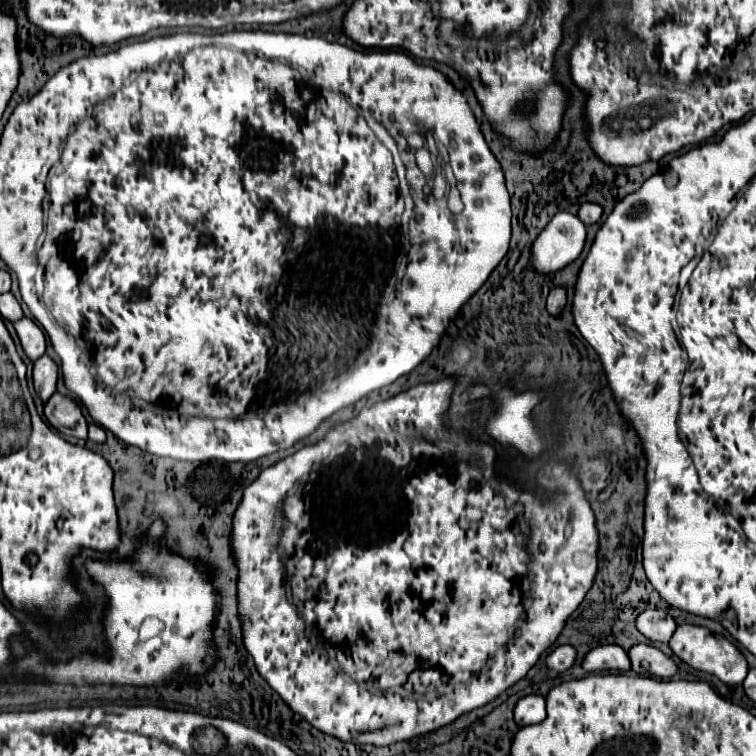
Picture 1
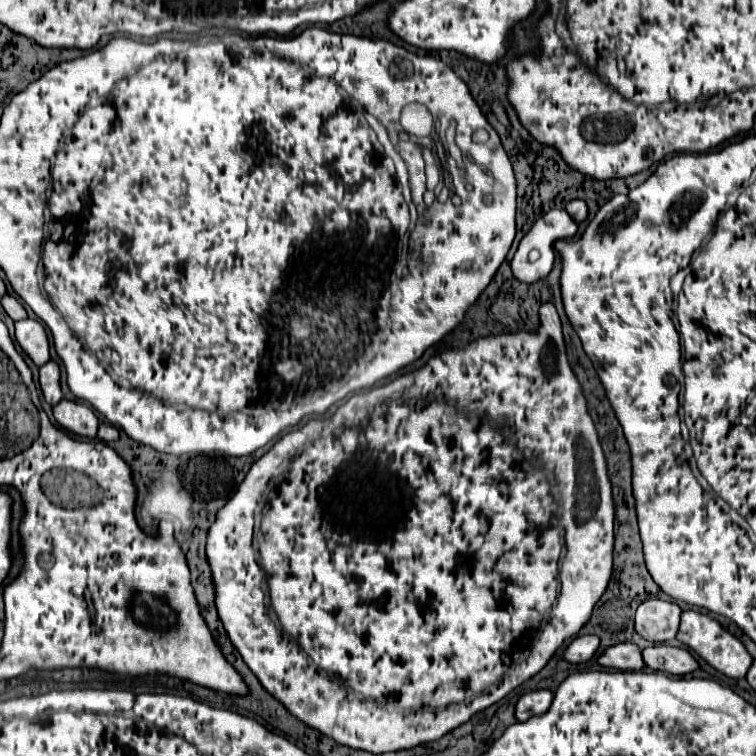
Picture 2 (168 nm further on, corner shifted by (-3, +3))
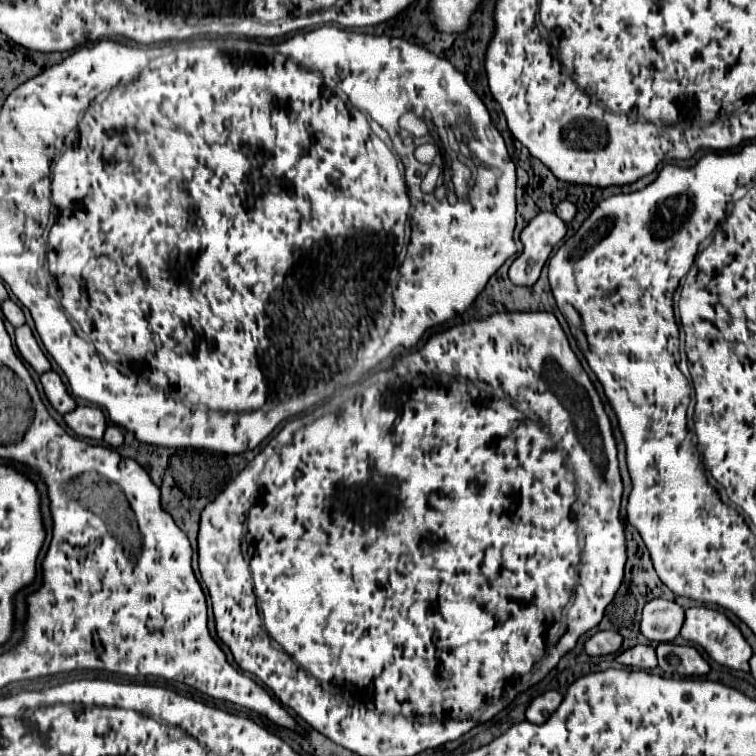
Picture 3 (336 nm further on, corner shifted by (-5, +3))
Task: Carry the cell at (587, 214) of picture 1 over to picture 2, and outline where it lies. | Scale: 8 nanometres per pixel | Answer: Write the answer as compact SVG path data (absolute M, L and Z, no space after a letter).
M572 200L572 202L568 202L568 204L566 204L566 210L568 210L568 214L570 214L576 222L584 222L584 220L588 218L588 206L586 206L586 202L582 202L582 200Z

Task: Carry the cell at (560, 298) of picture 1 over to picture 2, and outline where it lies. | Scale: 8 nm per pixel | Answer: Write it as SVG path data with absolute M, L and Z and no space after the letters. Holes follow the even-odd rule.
M546 302L546 304L542 304L542 306L540 306L540 322L542 322L542 324L540 324L540 328L538 328L538 330L536 330L536 332L534 332L534 334L532 334L532 332L514 332L514 334L498 334L498 336L488 336L488 338L480 338L480 340L476 340L476 342L472 342L472 344L468 344L468 346L466 346L466 348L458 348L458 350L448 350L448 352L444 352L444 354L440 354L440 356L434 356L434 358L432 358L432 360L428 360L428 364L426 364L426 366L424 366L424 368L420 368L420 370L416 370L416 372L410 372L410 374L404 374L404 376L400 376L400 378L396 378L396 380L392 380L392 381L390 381L390 382L388 382L388 384L386 384L386 386L382 386L382 388L374 388L374 390L370 390L370 392L364 392L364 394L358 394L358 396L352 396L352 398L350 398L350 402L346 402L346 404L344 404L344 406L342 406L342 408L338 408L338 412L336 412L336 414L334 414L334 416L332 416L332 418L330 418L330 420L316 420L316 424L322 424L322 430L320 430L320 436L316 436L316 438L314 438L314 436L312 436L312 442L310 442L310 424L306 424L306 426L303 426L303 427L301 427L301 428L300 428L300 429L295 429L295 431L294 431L294 430L292 430L292 431L290 431L290 432L288 432L288 433L287 433L287 434L285 434L285 435L284 435L284 436L282 436L282 437L281 437L281 438L280 438L280 439L279 439L279 440L278 440L278 441L277 441L277 442L276 442L276 443L275 443L275 444L274 444L274 448L272 448L272 450L270 450L270 452L268 452L268 454L264 454L264 456L262 456L262 458L260 458L260 460L258 460L258 462L256 462L256 464L254 464L254 466L252 466L252 468L250 468L250 472L248 472L248 474L246 474L246 478L244 478L244 482L242 482L242 484L240 484L240 488L238 488L238 492L236 492L236 494L234 494L234 496L232 496L232 498L230 498L230 500L228 500L228 504L226 504L226 506L224 506L224 508L222 508L222 510L220 510L220 512L218 512L218 518L216 518L216 522L214 522L214 526L210 526L210 532L208 532L208 544L206 544L206 554L208 554L208 562L210 562L210 566L212 566L212 576L214 576L214 584L216 584L216 608L218 608L218 616L220 616L220 620L222 620L222 624L224 624L224 628L226 628L226 632L228 632L228 636L230 636L230 640L232 640L232 644L234 644L234 646L236 646L236 648L238 648L238 652L240 652L240 654L242 654L242 658L244 658L244 662L246 662L246 664L248 664L248 668L250 668L250 670L252 670L252 672L254 672L254 674L256 674L256 678L258 678L258 680L260 680L260 682L262 682L262 686L264 686L264 688L266 688L266 690L268 690L268 692L270 692L270 694L272 694L272 696L274 696L274 698L276 698L276 700L280 700L280 702L282 702L282 704L284 704L284 706L286 706L286 708L288 708L288 710L290 710L290 712L292 712L292 714L294 714L294 716L296 716L296 718L298 718L298 720L302 720L302 722L304 722L304 724L308 724L308 726L312 726L312 728L316 728L316 730L320 730L320 732L322 732L322 734L326 734L326 736L328 736L328 738L332 738L332 740L336 740L336 742L338 742L338 744L344 744L344 746L350 746L350 748L358 748L358 750L366 750L366 752L372 752L372 754L382 754L382 752L396 752L396 750L406 750L406 748L414 748L414 746L418 746L418 744L424 744L424 742L432 742L432 740L438 740L438 738L442 738L442 736L444 736L444 734L446 734L446 732L450 732L450 730L454 730L454 728L458 728L458 726L460 726L460 724L464 724L464 722L468 722L468 720L470 720L470 718L472 718L472 714L476 714L476 712L480 712L480 710L484 710L484 708L488 708L488 706L492 706L492 704L496 704L496 702L498 702L498 700L502 700L502 698L504 698L504 696L506 696L506 694L508 694L508 692L512 692L512 690L514 690L514 688L516 688L516 686L520 686L520 684L522 684L522 682L526 682L526 680L528 680L528 678L532 678L532 676L534 676L534 674L536 674L536 672L540 672L540 670L542 670L542 668L544 668L544 666L546 666L546 662L548 662L548 660L550 660L550 656L552 656L552 654L554 654L554 652L556 652L556 650L558 650L558 648L560 648L560 646L562 646L562 644L564 644L564 640L568 640L568 638L570 638L570 636L574 636L574 634L576 634L576 632L578 632L578 630L580 630L580 628L582 628L582 626L584 626L584 624L586 624L586 622L588 622L588 618L590 618L590 614L592 614L592 608L594 608L594 604L596 604L596 602L598 602L598 600L600 600L600 596L602 596L602 594L604 594L604 590L606 590L606 586L608 586L608 580L610 580L610 576L612 576L612 552L610 552L610 550L612 550L612 546L614 546L614 532L612 532L612 528L614 528L614 506L612 506L612 494L610 494L610 480L608 480L608 474L606 474L606 460L604 460L604 452L602 452L602 448L600 448L600 442L598 442L598 436L596 436L596 428L594 428L594 424L592 424L592 418L590 418L590 416L588 416L588 412L586 412L586 400L584 400L584 396L582 396L582 392L580 392L580 384L578 384L578 380L576 380L576 376L574 376L574 372L572 372L572 368L570 368L570 366L568 366L568 358L566 358L566 346L564 346L564 340L562 340L562 328L560 328L560 318L558 318L558 312L556 312L556 306L554 306L554 304L552 304L552 302ZM258 508L264 508L264 512L262 512L262 522L260 522L260 534L258 534L258 546L256 546L256 544L254 544L254 530L256 530L256 510L258 510ZM262 568L264 568L264 570L266 570L266 572L268 572L268 574L270 574L270 578L268 578L268 584L270 584L270 606L272 606L272 610L274 610L274 612L276 612L276 614L278 614L278 618L280 618L280 622L282 622L282 630L284 630L284 632L286 632L286 634L288 634L288 636L290 636L290 638L292 638L292 640L294 640L294 642L296 642L296 644L298 644L298 646L300 646L300 650L294 650L294 646L290 646L290 638L286 638L286 634L282 634L282 630L280 630L280 626L278 626L278 630L276 630L276 624L272 624L272 614L266 614L266 612L270 612L270 606L266 606L266 586L262 586Z

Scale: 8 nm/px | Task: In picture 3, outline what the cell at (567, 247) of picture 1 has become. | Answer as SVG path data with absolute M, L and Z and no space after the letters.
M540 212L536 218L532 218L528 226L520 232L520 242L524 250L516 256L508 270L510 280L518 286L532 286L538 280L540 270L546 264L552 248L564 236L566 224L554 212Z

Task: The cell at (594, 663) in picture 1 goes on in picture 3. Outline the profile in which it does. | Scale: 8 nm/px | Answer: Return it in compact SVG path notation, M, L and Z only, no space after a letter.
M638 644L626 652L622 652L618 656L618 662L624 666L632 666L632 668L642 668L642 670L652 670L658 668L658 658L656 658L656 650L652 646L644 646Z

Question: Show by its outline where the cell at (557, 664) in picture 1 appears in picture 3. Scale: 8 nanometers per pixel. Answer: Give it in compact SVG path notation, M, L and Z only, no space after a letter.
M596 632L594 636L590 636L584 644L586 652L590 656L600 656L600 654L610 654L610 652L618 652L622 646L622 636L618 632Z

